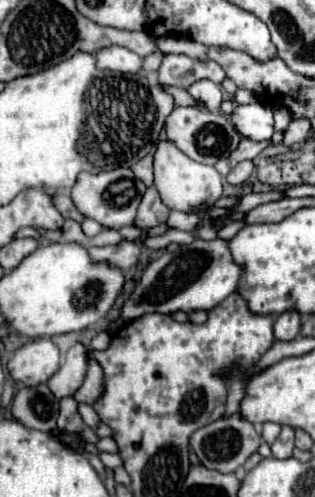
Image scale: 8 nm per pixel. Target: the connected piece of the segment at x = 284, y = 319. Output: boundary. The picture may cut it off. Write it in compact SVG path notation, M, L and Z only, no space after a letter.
M291 311L291 313L283 313L275 319L273 323L273 333L275 333L275 339L277 341L293 341L299 333L299 313Z

